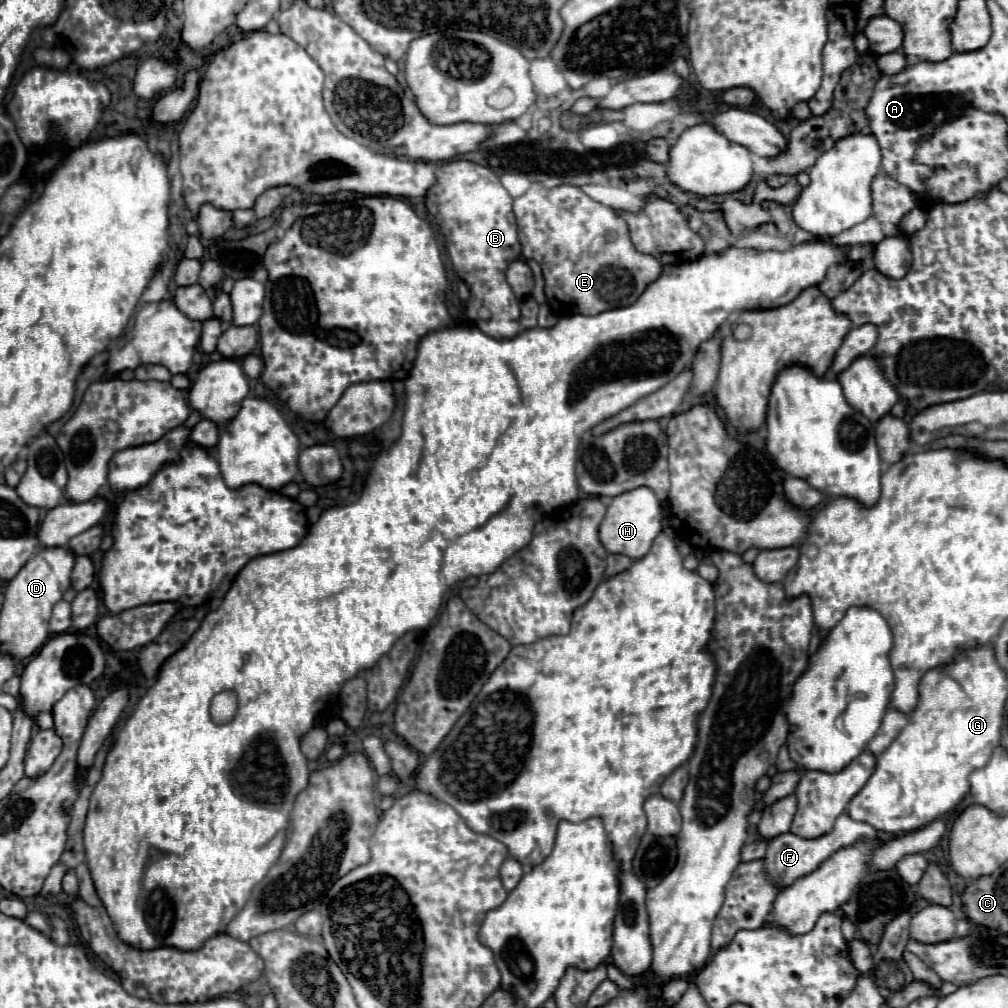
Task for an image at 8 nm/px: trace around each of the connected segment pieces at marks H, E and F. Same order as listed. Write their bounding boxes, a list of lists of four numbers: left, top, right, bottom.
[[600,488,662,560],[514,182,662,316],[766,814,878,888]]

